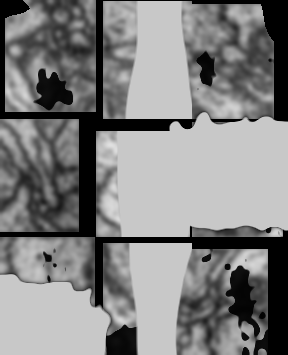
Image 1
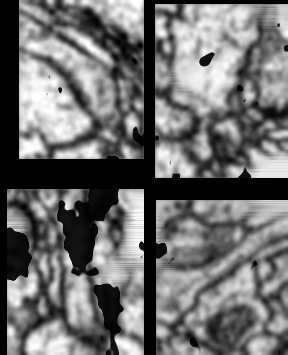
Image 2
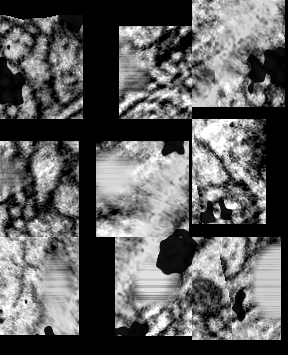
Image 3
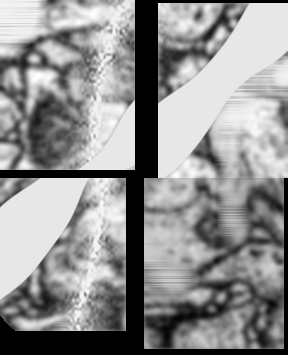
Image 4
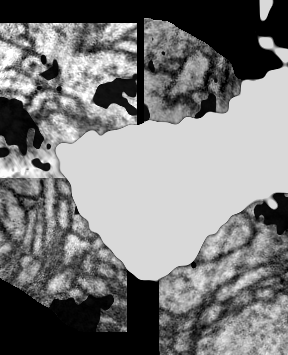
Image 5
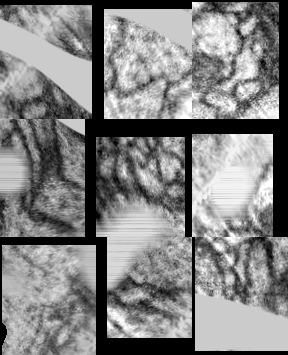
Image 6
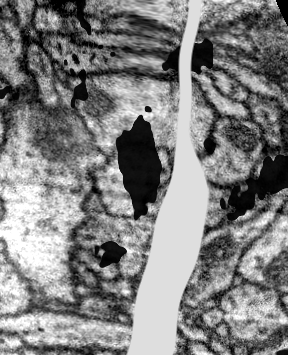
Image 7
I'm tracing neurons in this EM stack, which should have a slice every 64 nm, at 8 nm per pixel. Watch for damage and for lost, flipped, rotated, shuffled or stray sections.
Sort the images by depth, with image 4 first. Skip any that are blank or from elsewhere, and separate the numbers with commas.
4, 7, 2, 5, 6, 3, 1

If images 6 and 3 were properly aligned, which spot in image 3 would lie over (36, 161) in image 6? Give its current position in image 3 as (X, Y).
(29, 180)

